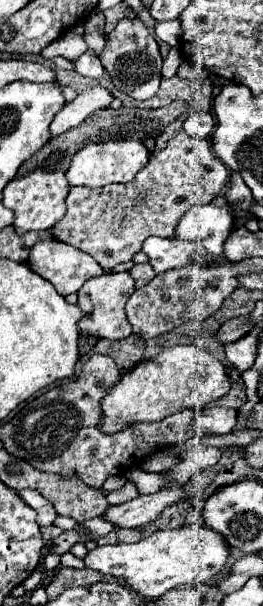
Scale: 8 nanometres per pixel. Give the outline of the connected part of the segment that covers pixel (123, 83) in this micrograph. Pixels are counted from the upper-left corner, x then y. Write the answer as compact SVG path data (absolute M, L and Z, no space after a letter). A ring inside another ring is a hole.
M125 18L117 24L117 28L107 34L107 44L99 54L101 64L111 74L117 90L129 94L135 100L147 100L157 94L161 82L161 52L151 36L151 32L137 18Z

